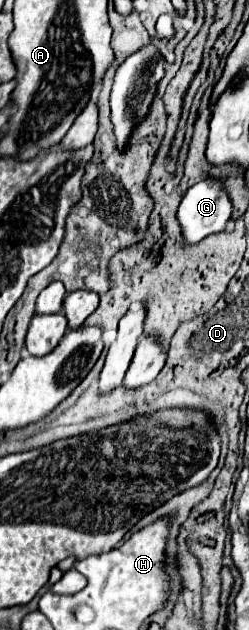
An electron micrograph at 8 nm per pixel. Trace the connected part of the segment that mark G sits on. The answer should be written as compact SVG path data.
M203 179L195 183L185 193L177 211L183 237L189 243L197 243L207 235L225 231L231 209L233 205L221 179Z

